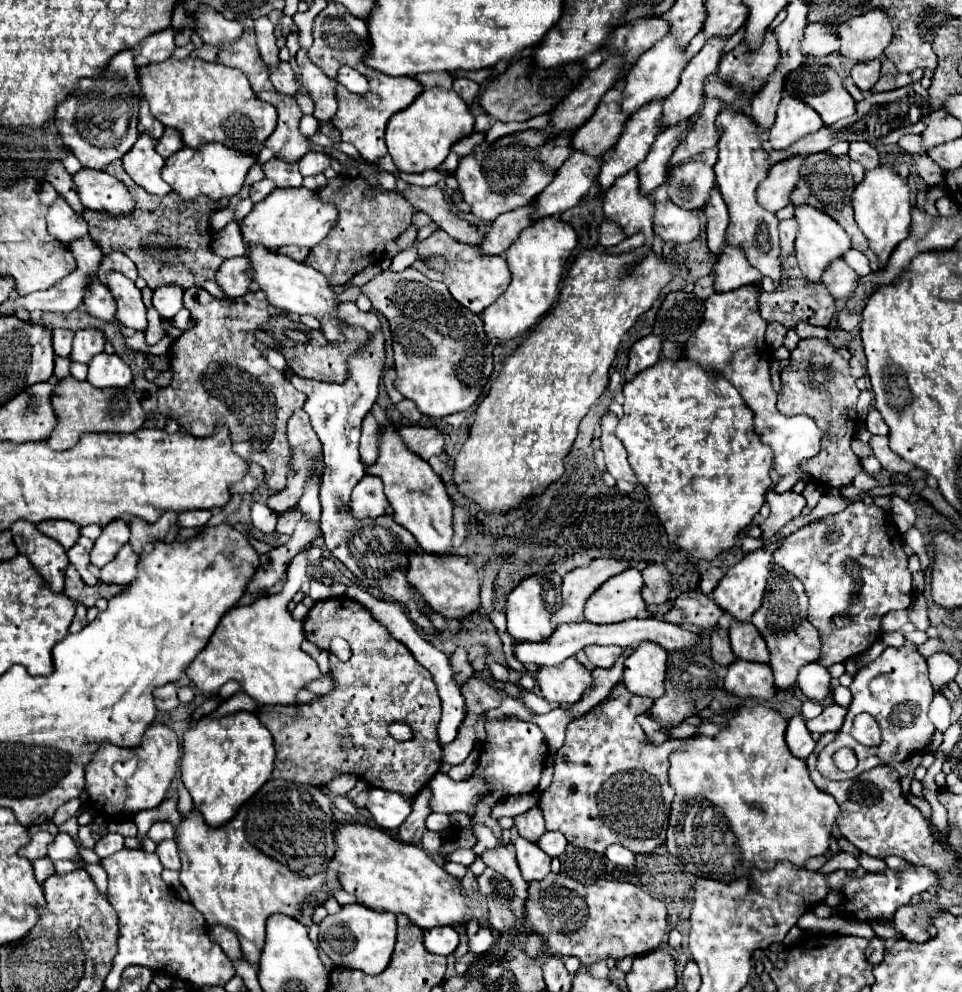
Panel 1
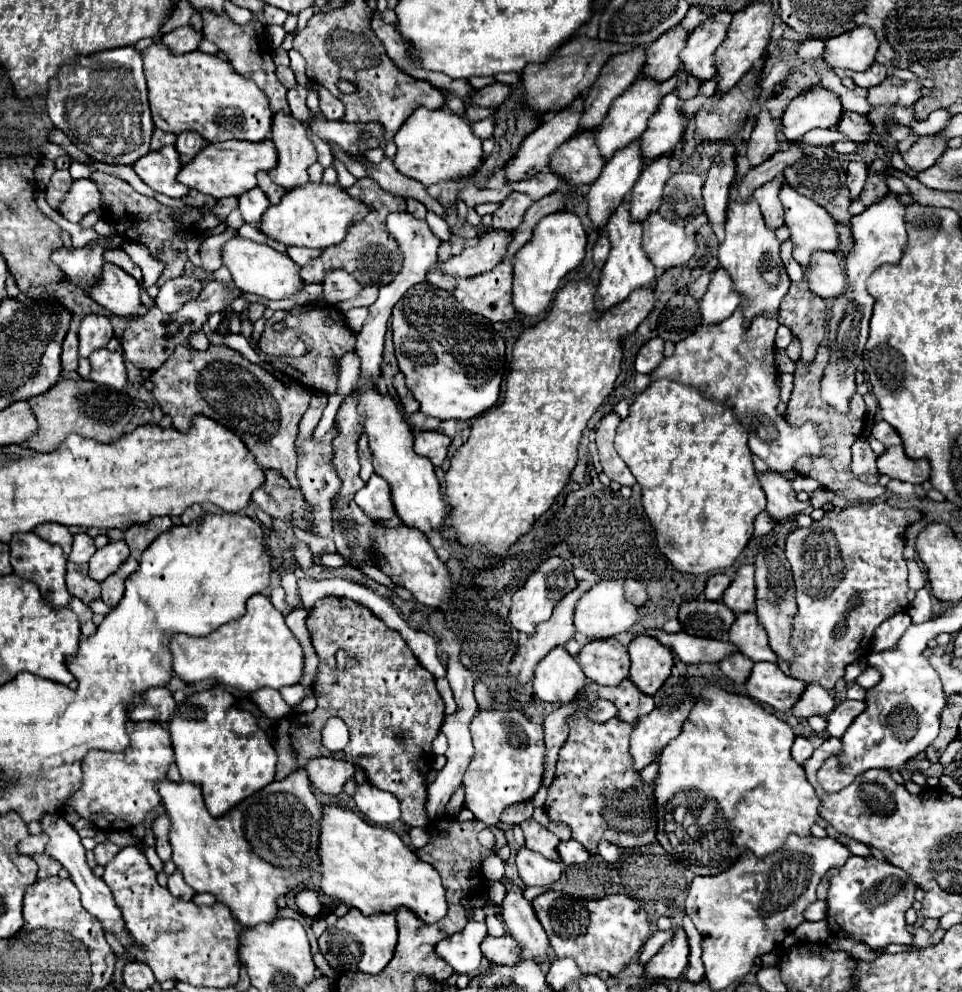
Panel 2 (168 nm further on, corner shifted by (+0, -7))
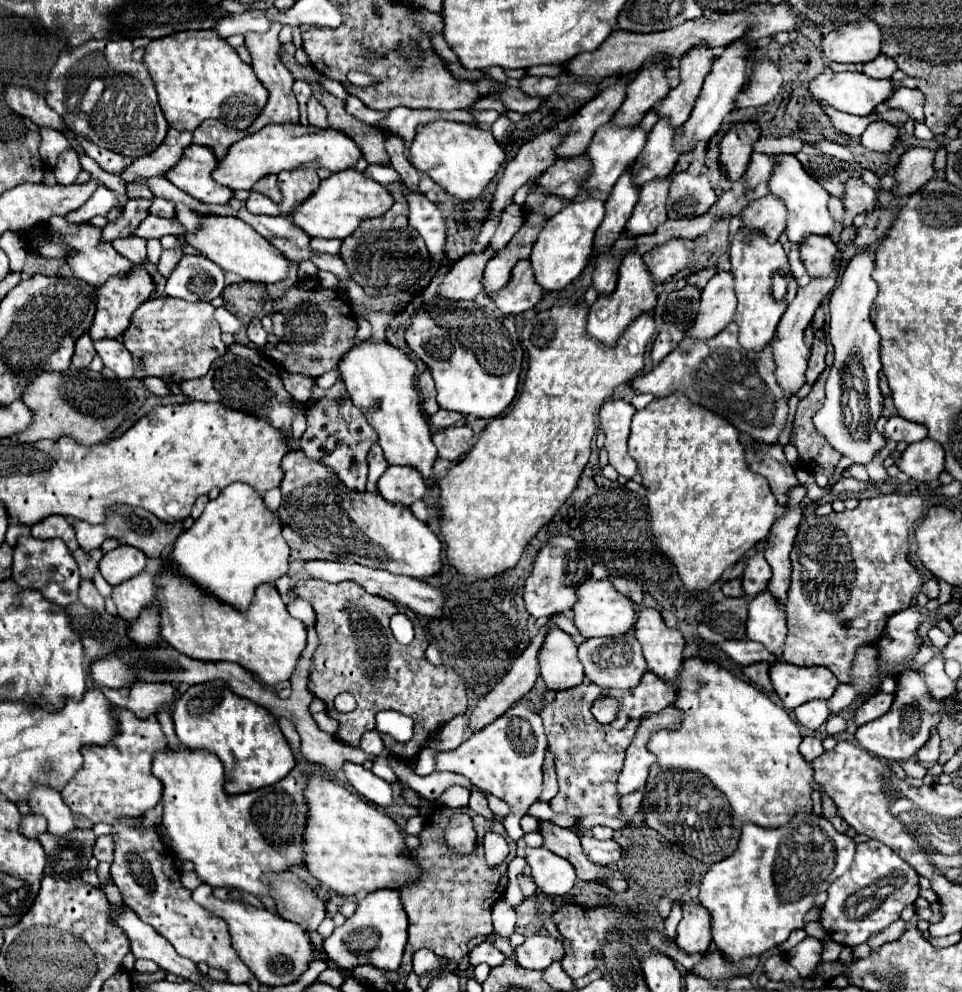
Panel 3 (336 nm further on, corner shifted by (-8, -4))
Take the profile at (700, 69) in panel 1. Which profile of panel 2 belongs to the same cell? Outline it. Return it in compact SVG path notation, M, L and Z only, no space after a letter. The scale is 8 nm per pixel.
M676 92L664 96L654 116L648 120L648 128L644 130L640 144L642 144L642 160L652 162L658 160L658 156L670 154L682 140L684 134L684 118L680 114L682 100L676 96Z

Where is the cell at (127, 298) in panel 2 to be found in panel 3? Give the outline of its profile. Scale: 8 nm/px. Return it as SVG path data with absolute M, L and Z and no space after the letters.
M80 225L78 237L64 239L64 243L72 249L72 255L68 257L70 269L78 279L96 289L102 287L110 277L124 277L136 267L132 261L126 261L126 257L122 257L112 243L102 245L100 233L100 229Z

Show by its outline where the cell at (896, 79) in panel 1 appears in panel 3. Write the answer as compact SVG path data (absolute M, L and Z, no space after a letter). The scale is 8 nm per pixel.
M896 87L894 93L886 99L886 105L890 109L902 109L906 111L912 119L922 121L924 119L924 95L918 89L906 89L906 87Z

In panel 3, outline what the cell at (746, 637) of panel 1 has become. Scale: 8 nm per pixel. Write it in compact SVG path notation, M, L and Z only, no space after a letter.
M770 593L756 595L748 605L746 639L762 643L780 657L786 639L786 613Z

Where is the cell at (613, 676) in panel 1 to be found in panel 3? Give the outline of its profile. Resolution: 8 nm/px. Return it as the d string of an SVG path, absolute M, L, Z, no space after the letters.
M546 751L546 761L544 761L544 791L540 795L540 801L550 801L556 793L558 793L558 779L556 779L554 755L552 755L552 751Z

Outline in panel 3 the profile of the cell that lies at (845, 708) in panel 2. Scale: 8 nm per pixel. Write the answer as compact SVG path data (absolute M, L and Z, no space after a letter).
M874 693L870 697L866 697L860 705L854 707L854 715L852 715L852 723L856 727L872 721L874 717L880 717L882 713L886 713L892 705L892 699L894 695L888 695L888 693Z

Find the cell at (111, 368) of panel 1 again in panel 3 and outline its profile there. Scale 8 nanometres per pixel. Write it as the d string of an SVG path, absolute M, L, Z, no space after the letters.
M100 339L94 343L96 353L100 355L104 367L112 369L116 373L116 379L128 381L134 377L134 365L132 365L132 355L128 349L116 341L116 339Z

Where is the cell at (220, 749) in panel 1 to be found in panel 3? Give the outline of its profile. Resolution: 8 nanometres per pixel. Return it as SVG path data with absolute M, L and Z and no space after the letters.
M226 683L192 685L174 705L172 713L180 743L192 751L204 749L224 763L224 791L240 795L278 783L294 767L294 757L276 719L250 699L234 695Z

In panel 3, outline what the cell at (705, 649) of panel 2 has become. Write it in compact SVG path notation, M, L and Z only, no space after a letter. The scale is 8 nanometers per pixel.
M746 639L744 641L724 641L724 643L718 643L718 647L740 665L752 665L758 661L766 661L766 663L776 661L776 657L770 655L760 643L746 641Z

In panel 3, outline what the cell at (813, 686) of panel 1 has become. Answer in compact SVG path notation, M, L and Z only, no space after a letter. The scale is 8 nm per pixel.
M808 701L800 707L794 709L794 715L798 719L798 723L802 723L808 729L818 729L822 723L826 723L826 719L830 717L830 709L828 709L828 701Z

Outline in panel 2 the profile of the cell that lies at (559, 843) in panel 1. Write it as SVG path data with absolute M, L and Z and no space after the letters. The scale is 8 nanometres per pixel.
M568 840L558 844L558 854L560 854L560 862L564 864L584 864L588 862L588 858L592 856L580 842L576 840Z

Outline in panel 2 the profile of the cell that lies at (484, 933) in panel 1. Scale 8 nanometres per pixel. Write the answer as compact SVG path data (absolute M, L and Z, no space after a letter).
M486 936L486 940L482 942L482 952L494 964L516 966L522 960L522 948L512 936L502 936L502 938Z

